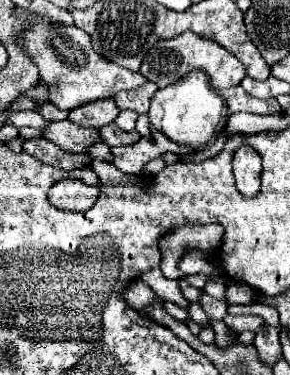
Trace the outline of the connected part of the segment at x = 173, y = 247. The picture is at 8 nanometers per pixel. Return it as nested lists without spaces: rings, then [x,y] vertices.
[[[219,223],[216,232],[215,225],[203,225],[203,227],[181,225],[159,239],[159,251],[161,251],[159,269],[167,279],[179,279],[181,273],[177,265],[185,247],[197,247],[204,253],[212,254],[219,250],[221,241],[223,241],[223,227]]]

